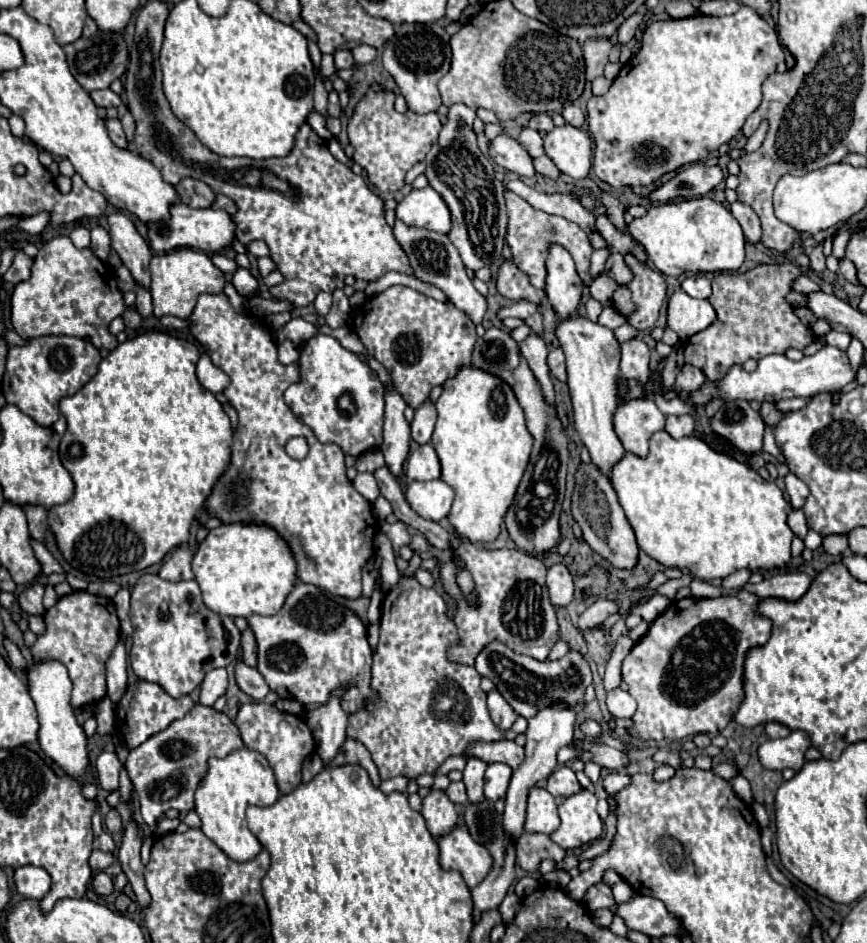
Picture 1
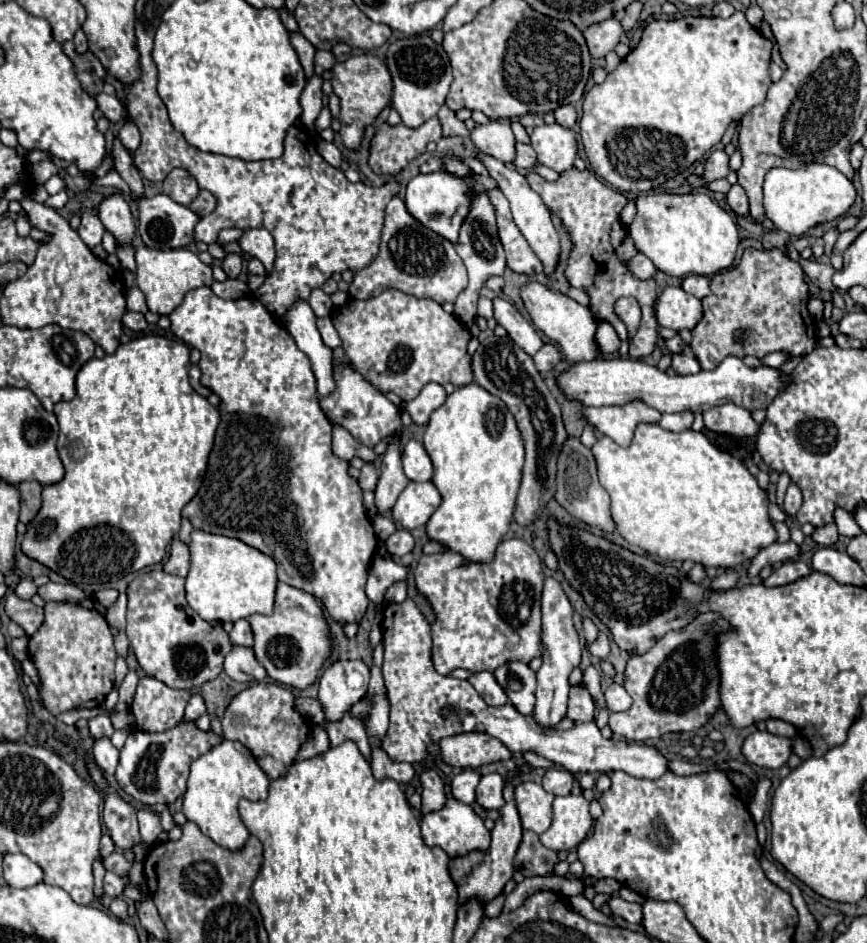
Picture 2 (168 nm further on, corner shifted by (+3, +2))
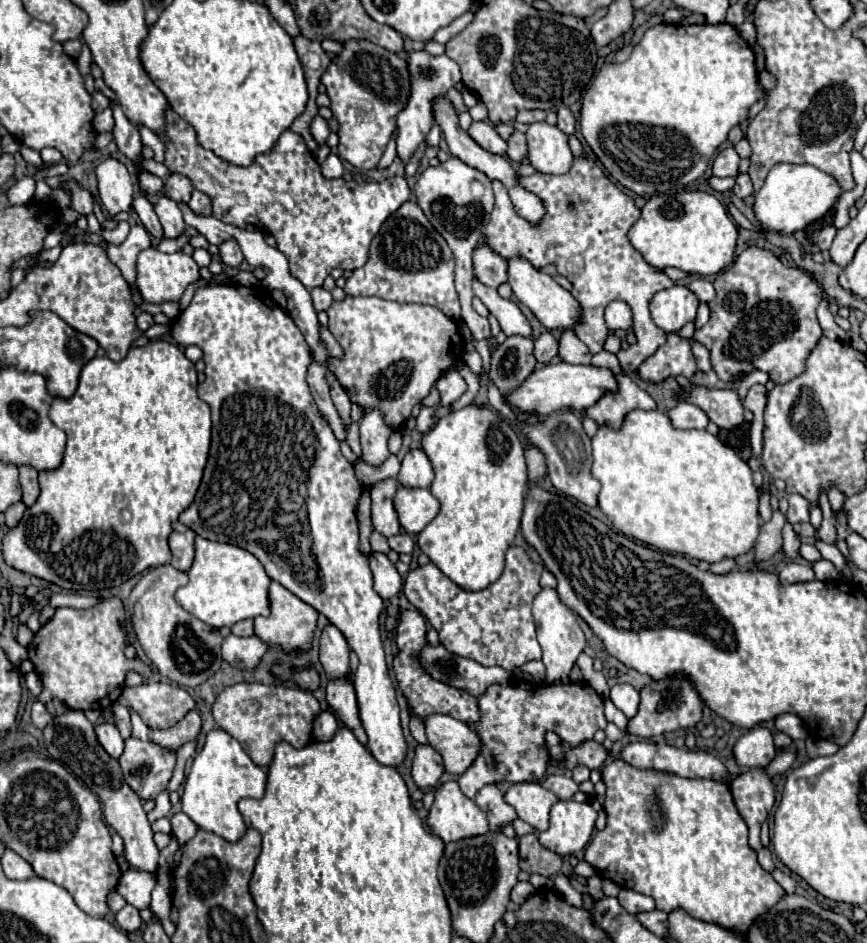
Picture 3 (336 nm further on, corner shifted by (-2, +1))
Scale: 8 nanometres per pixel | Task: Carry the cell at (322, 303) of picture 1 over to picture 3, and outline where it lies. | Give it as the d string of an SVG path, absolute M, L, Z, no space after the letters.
M314 288L314 290L310 292L310 296L312 296L312 302L314 302L316 312L326 310L326 308L332 304L332 296L330 296L330 292L324 290L324 288Z

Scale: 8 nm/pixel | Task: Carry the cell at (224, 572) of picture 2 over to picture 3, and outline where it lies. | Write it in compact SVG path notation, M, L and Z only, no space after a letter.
M196 536L196 558L188 570L188 578L188 584L176 590L176 600L186 612L212 628L234 626L240 620L270 614L270 578L260 560L238 546Z

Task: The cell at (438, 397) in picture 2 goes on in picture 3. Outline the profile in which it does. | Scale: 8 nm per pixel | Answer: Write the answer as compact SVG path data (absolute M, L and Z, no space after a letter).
M450 370L446 372L440 380L438 380L438 390L440 390L440 396L442 396L442 406L448 408L454 400L458 400L464 392L466 392L466 382L464 378L456 372L456 370Z

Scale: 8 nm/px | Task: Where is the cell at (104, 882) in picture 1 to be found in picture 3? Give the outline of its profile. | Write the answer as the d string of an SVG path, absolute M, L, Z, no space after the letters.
M126 870L118 882L116 892L126 898L128 904L144 910L150 906L150 892L156 886L156 880L148 872L140 870Z

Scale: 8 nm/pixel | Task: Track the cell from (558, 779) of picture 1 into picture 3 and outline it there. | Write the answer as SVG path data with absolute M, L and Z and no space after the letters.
M564 774L546 776L546 780L542 780L540 784L542 784L546 790L554 792L560 800L570 800L570 798L578 792L578 784L576 784L572 778L564 776Z

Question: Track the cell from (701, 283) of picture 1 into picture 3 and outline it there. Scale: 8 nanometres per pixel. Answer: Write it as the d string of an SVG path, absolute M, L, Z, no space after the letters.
M696 278L696 280L692 280L688 288L690 288L690 290L698 296L698 300L702 300L702 302L712 302L712 300L716 298L716 292L714 292L712 282L708 282L706 278Z

